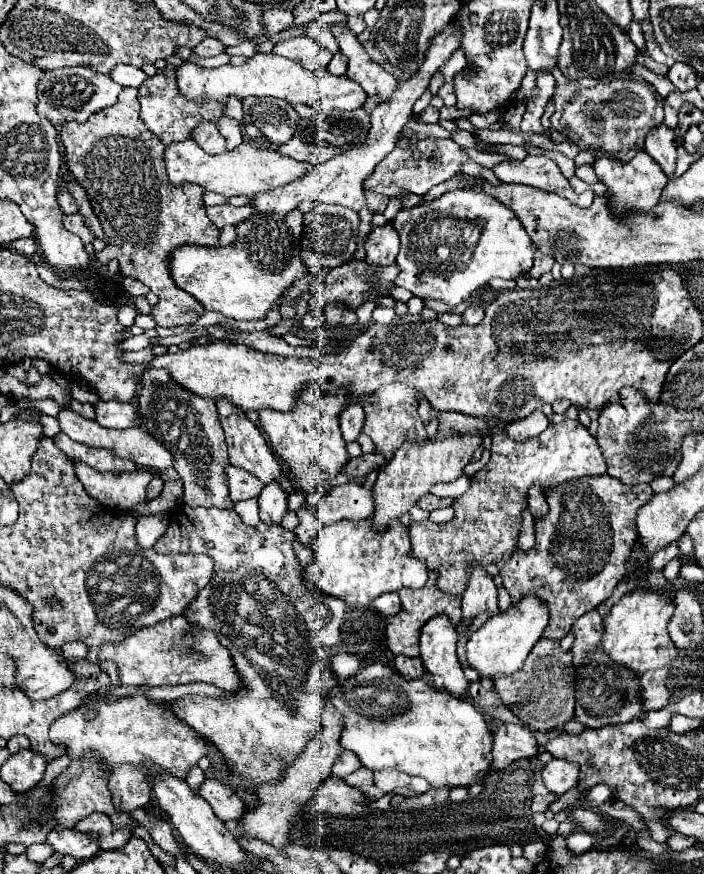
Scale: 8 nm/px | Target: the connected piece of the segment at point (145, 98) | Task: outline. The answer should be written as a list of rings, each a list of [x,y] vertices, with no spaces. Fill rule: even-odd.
[[[168,65],[164,69],[164,73],[156,73],[154,77],[148,77],[140,87],[138,87],[140,95],[140,117],[146,123],[146,127],[158,135],[158,139],[164,145],[172,145],[176,141],[186,141],[190,139],[194,127],[198,127],[202,121],[210,121],[210,123],[218,123],[220,115],[222,115],[222,107],[198,107],[196,103],[190,103],[186,99],[182,99],[182,95],[178,95],[178,85],[174,83],[174,67]]]

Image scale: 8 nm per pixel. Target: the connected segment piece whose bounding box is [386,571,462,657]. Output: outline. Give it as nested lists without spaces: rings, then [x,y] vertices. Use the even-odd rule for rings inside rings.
[[[434,571],[428,573],[428,581],[424,587],[420,589],[402,589],[398,591],[400,599],[402,599],[402,609],[398,615],[388,617],[386,619],[386,639],[388,639],[388,649],[394,655],[408,655],[408,657],[418,657],[418,637],[420,637],[420,629],[422,625],[432,619],[438,613],[446,613],[450,619],[454,619],[454,623],[462,621],[462,613],[460,613],[460,599],[454,599],[452,595],[446,595],[442,589],[438,589],[436,585],[436,575]]]

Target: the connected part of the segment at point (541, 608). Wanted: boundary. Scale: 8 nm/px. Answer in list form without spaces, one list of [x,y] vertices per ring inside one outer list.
[[[526,595],[520,603],[516,603],[516,607],[510,607],[508,611],[490,617],[476,633],[470,635],[466,643],[466,657],[470,667],[480,677],[490,679],[494,679],[496,675],[512,675],[514,671],[522,669],[528,653],[540,641],[546,623],[548,623],[546,605],[538,601],[534,595]]]

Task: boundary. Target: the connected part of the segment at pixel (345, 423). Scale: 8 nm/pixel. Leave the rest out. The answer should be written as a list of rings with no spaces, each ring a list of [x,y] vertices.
[[[348,405],[342,411],[342,415],[340,415],[340,427],[342,427],[342,435],[344,435],[346,443],[356,441],[358,433],[364,427],[364,421],[366,421],[366,413],[364,413],[362,405]]]

